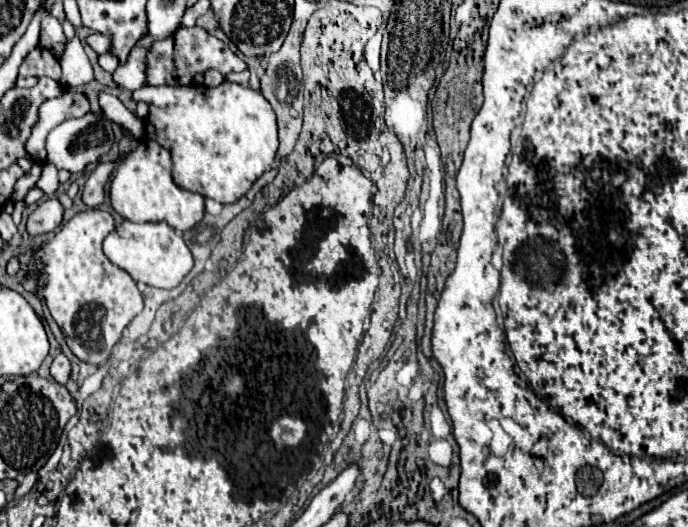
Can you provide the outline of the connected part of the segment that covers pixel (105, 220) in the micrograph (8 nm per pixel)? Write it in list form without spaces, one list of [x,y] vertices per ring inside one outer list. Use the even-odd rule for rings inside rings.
[[[88,209],[74,215],[52,241],[36,251],[36,257],[40,257],[46,265],[48,285],[40,289],[36,279],[28,279],[24,283],[26,291],[46,299],[46,305],[54,321],[64,331],[72,353],[80,361],[96,367],[110,359],[110,351],[122,331],[134,315],[142,311],[142,295],[136,281],[102,253],[102,241],[110,231],[114,231],[114,219],[106,211]]]

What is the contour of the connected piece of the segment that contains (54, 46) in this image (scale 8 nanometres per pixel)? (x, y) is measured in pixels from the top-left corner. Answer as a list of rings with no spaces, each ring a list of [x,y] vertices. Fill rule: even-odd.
[[[46,15],[42,19],[42,33],[40,33],[40,45],[46,49],[52,49],[52,53],[56,57],[60,57],[62,47],[64,47],[64,33],[62,33],[62,25],[56,17]]]

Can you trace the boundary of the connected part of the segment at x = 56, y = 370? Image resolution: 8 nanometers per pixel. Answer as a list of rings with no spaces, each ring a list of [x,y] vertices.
[[[60,353],[60,355],[54,359],[54,363],[52,363],[52,367],[50,367],[50,373],[52,373],[52,377],[54,377],[58,383],[62,383],[62,385],[68,383],[70,373],[72,373],[72,363],[68,361],[68,357],[66,357],[64,353]]]

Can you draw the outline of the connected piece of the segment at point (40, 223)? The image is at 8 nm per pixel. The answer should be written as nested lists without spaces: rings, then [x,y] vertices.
[[[50,197],[46,201],[42,201],[28,217],[28,233],[30,235],[42,235],[42,233],[50,233],[54,231],[60,223],[62,223],[62,215],[64,215],[64,207],[60,205],[60,201],[56,197]]]

